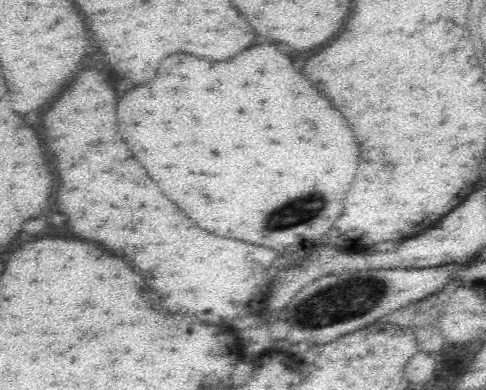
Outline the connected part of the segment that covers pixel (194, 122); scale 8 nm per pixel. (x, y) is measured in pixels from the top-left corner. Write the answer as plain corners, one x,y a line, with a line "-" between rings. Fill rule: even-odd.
256,45
254,55
252,47
242,49
240,55
232,55
226,61
198,59
186,53
166,57
160,63
158,75
148,85
140,85
120,99
118,131
164,195
190,219
196,219
194,223
198,227
208,233
214,231
218,237
240,239
264,247
270,247
272,243
266,237
270,233
268,225
272,215
290,201
312,197
320,191
324,197
326,219
332,221
326,221
326,231
314,231
312,239
315,246
320,244
318,241
324,241
324,235
340,215
338,207
344,203
356,177
360,157
352,127
274,45
-
316,101
318,115
322,117
326,109
326,117
332,117
334,131
316,129
316,121
320,121
318,117
312,117

